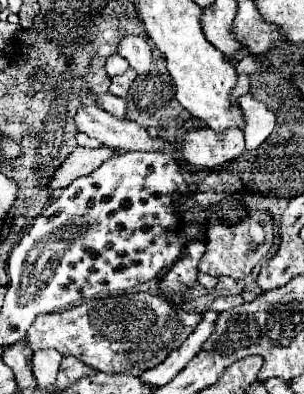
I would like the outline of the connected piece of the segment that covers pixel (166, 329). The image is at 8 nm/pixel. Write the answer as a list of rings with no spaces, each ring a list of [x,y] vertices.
[[[130,293],[106,299],[92,299],[60,313],[38,315],[26,331],[24,341],[32,351],[56,349],[64,357],[78,357],[96,371],[138,377],[144,371],[160,365],[172,349],[186,341],[200,319],[202,315],[174,307],[160,295]]]

